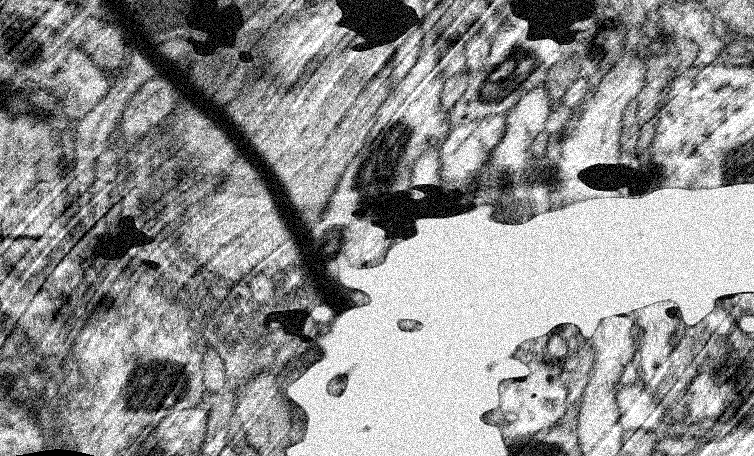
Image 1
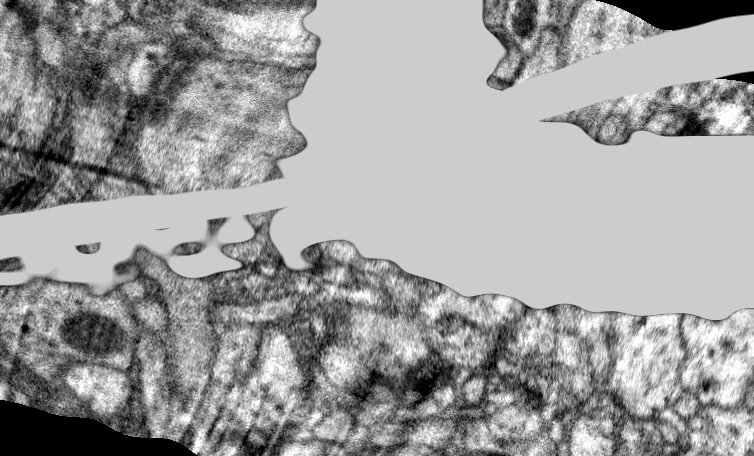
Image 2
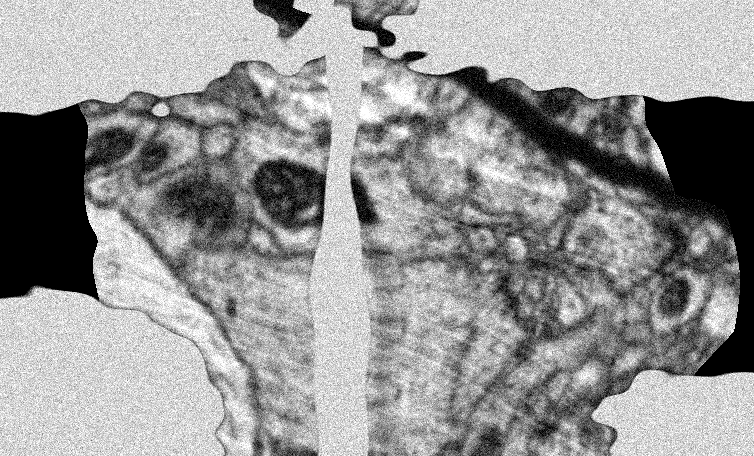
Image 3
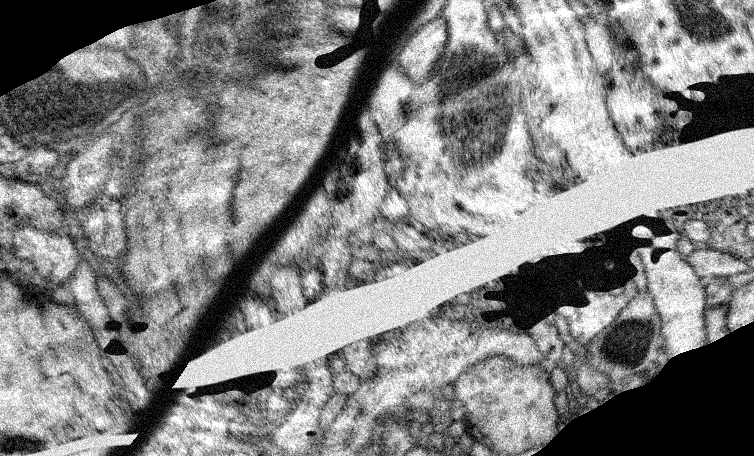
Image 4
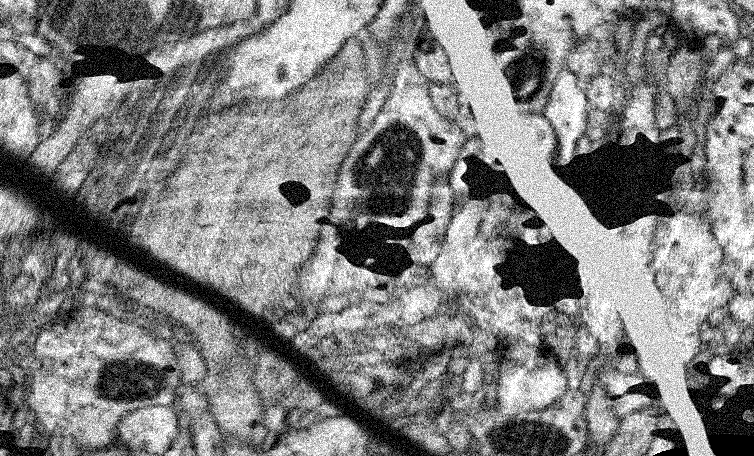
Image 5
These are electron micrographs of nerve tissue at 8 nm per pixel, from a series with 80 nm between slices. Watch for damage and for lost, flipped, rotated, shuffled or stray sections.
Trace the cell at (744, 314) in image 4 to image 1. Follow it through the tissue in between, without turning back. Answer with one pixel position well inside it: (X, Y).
(742, 446)

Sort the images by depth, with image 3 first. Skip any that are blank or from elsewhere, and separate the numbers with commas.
3, 2, 5, 1, 4

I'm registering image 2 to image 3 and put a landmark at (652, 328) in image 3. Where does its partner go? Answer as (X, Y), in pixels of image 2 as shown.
(170, 414)

